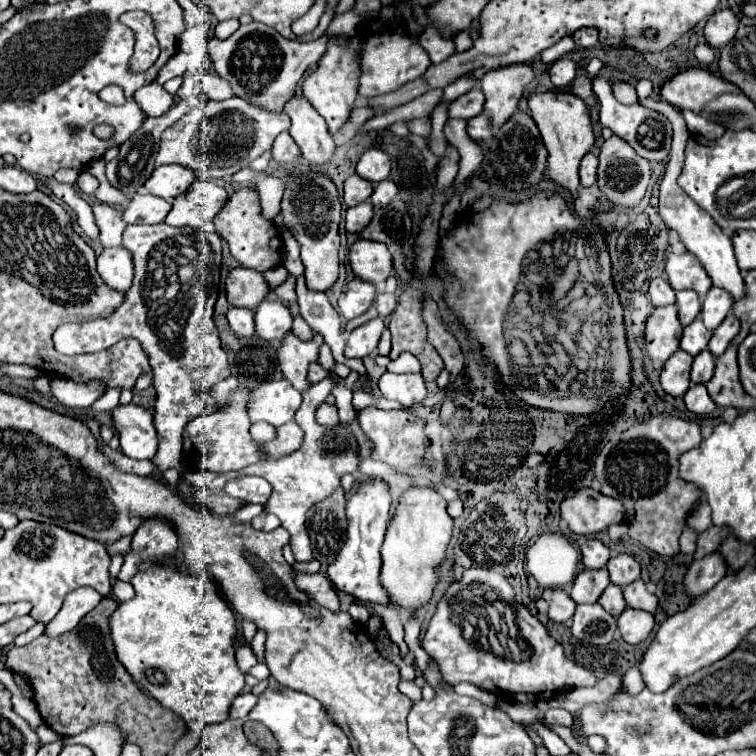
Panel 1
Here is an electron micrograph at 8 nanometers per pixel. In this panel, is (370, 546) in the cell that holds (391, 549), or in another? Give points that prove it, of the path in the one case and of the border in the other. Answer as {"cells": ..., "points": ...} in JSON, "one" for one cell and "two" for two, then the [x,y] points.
{"cells":"two","points":[[394,504],[390,525],[386,530],[380,550],[382,567],[379,579],[380,584],[386,589],[391,603],[395,604],[398,609]]}

